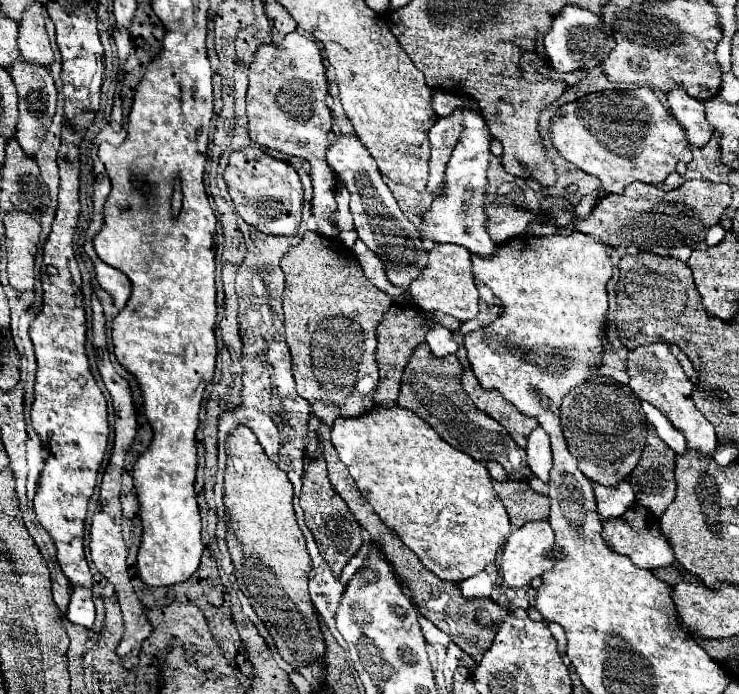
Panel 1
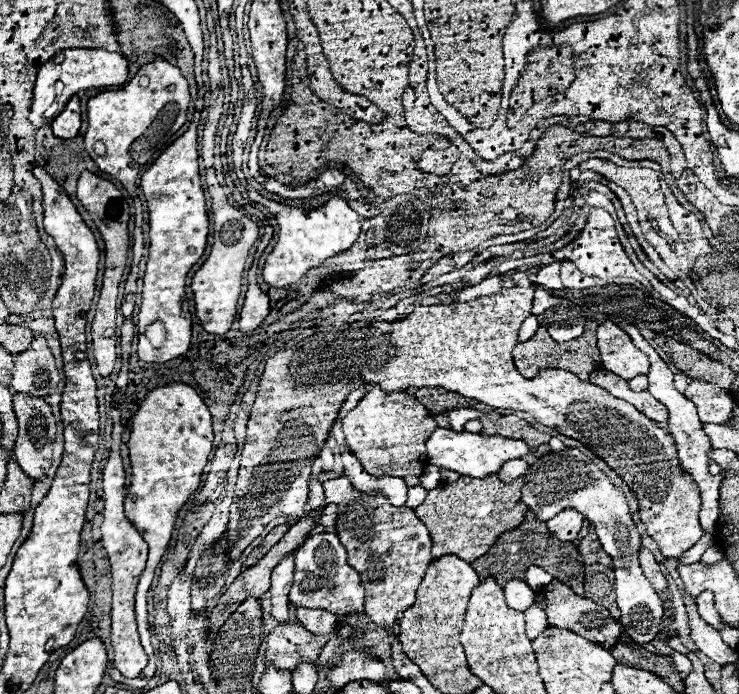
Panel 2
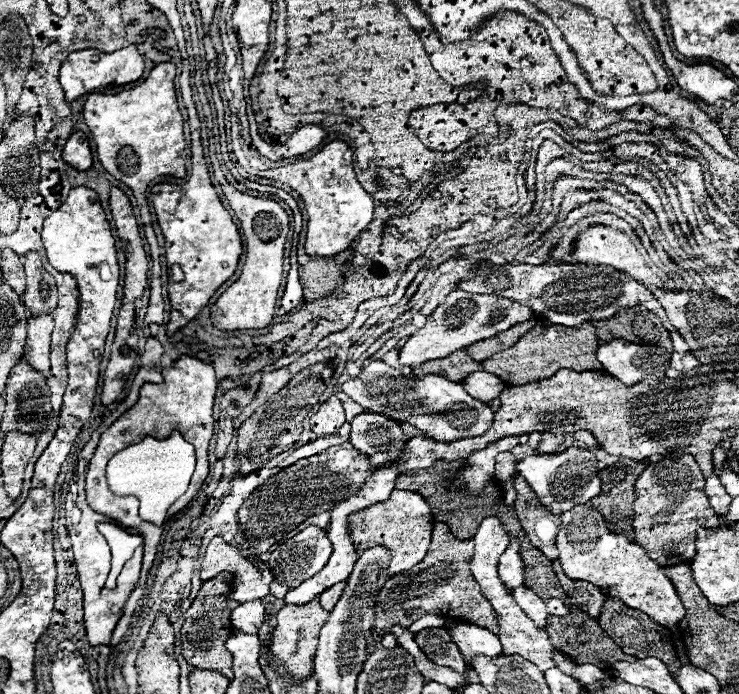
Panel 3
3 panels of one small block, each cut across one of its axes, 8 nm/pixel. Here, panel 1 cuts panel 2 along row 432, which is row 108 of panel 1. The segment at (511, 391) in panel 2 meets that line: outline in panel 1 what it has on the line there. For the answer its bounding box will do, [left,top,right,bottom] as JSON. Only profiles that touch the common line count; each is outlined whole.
[246,32,692,238]

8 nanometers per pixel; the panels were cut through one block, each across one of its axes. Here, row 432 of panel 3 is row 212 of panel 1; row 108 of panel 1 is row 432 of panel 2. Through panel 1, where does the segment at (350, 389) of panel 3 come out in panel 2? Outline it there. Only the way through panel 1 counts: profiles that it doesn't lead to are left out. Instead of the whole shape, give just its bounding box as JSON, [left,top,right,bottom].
[428,428,532,476]

